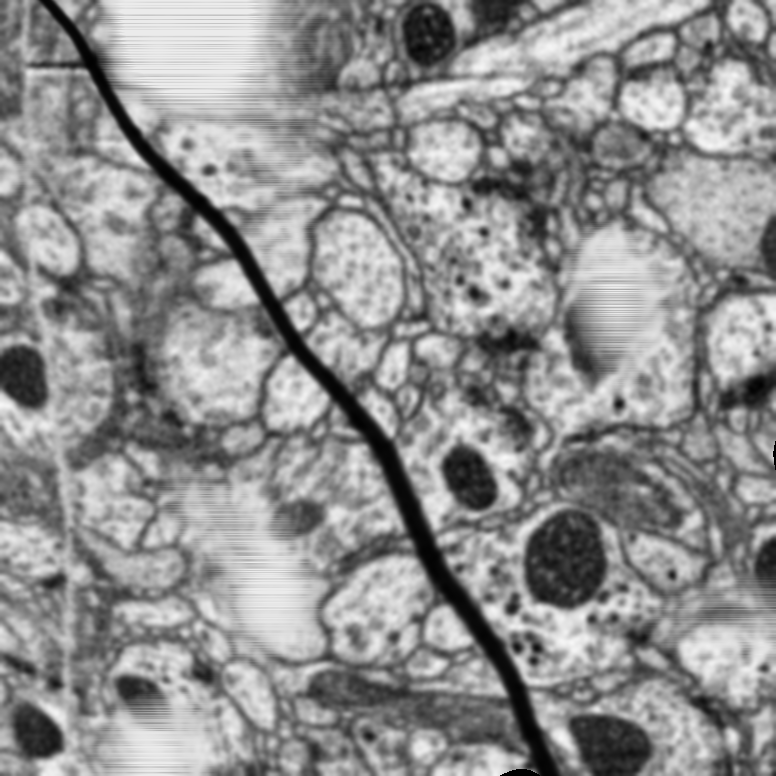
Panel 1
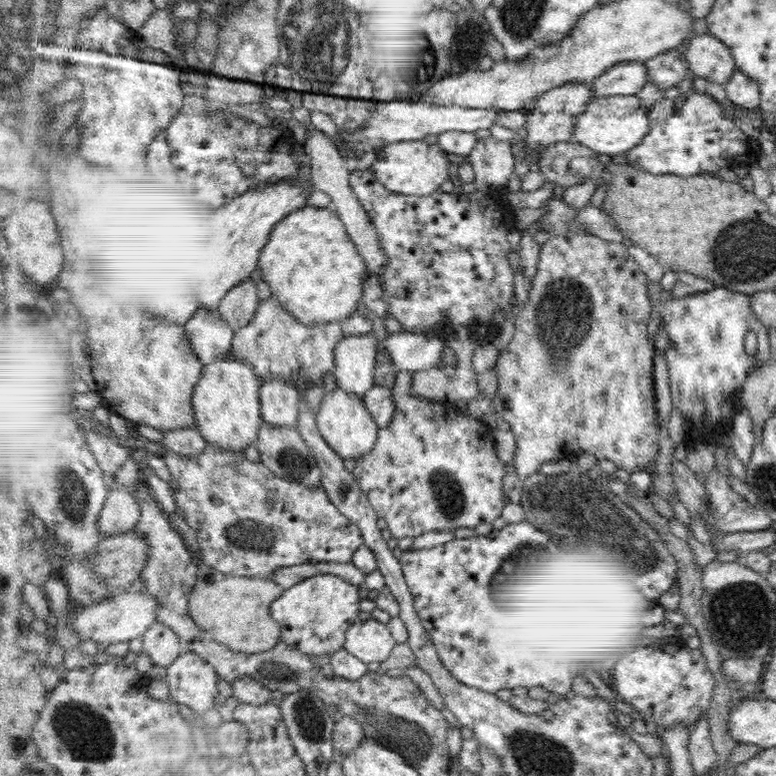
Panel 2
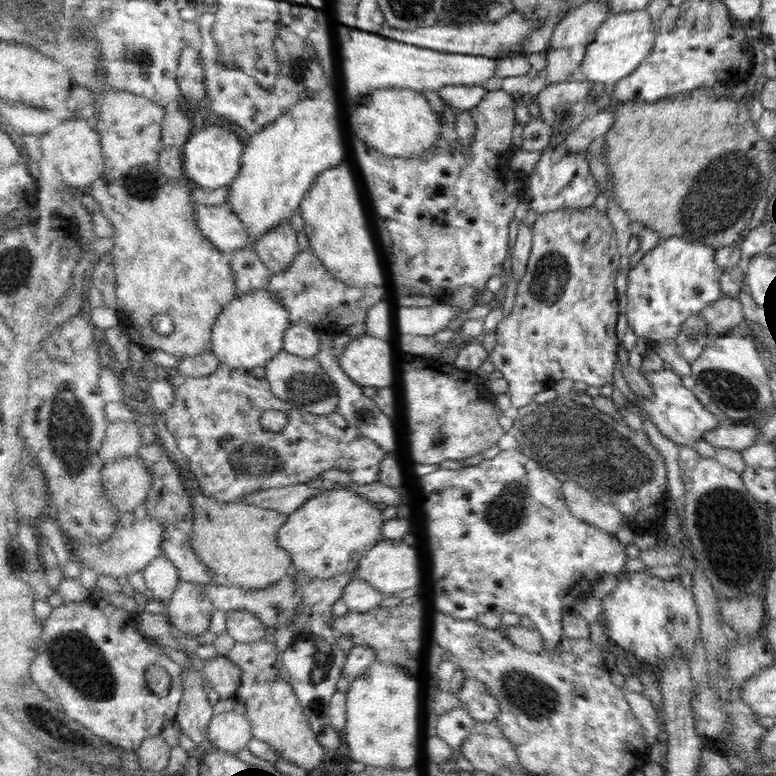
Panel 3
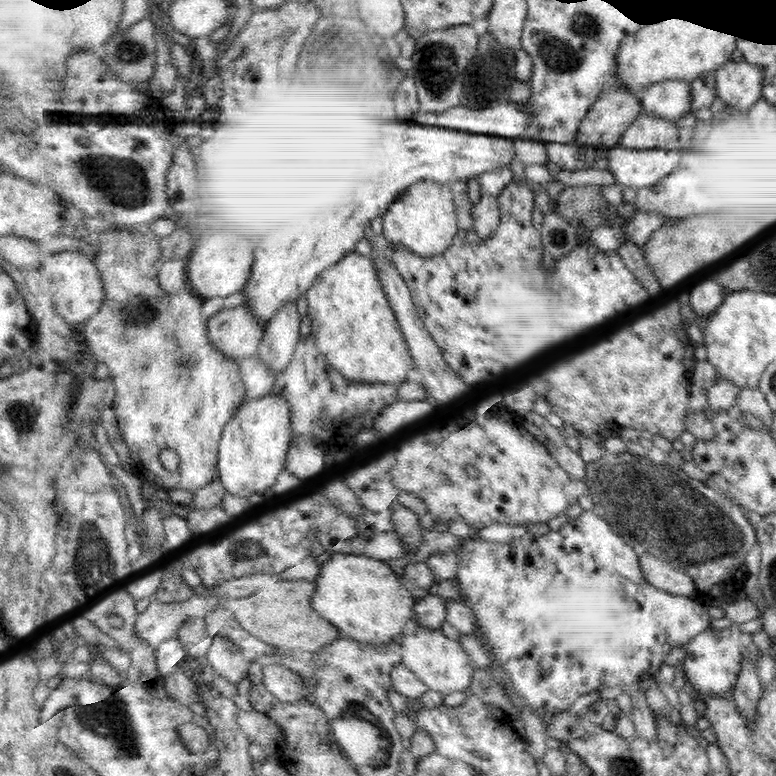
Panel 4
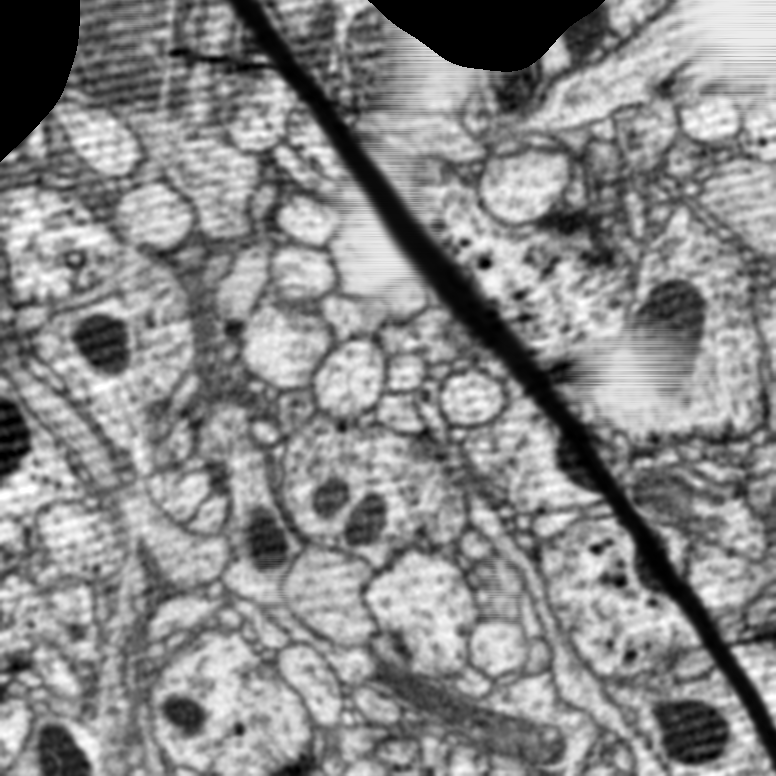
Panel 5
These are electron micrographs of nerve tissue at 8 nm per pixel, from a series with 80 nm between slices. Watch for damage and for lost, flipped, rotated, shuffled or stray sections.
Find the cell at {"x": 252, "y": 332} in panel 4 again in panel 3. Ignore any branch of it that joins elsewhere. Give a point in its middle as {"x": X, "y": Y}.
{"x": 223, "y": 227}

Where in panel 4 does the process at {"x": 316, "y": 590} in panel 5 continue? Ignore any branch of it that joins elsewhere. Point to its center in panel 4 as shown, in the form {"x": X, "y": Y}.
{"x": 278, "y": 612}

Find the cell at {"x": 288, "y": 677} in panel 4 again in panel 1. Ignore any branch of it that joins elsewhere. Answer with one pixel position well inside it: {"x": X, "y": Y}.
{"x": 310, "y": 713}

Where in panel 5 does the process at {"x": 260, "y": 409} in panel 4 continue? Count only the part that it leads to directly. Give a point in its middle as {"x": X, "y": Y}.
{"x": 352, "y": 382}

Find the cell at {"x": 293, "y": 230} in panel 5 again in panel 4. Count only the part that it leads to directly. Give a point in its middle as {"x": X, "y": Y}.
{"x": 223, "y": 264}

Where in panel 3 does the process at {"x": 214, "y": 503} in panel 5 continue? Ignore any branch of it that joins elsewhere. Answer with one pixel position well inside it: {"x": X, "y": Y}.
{"x": 120, "y": 442}

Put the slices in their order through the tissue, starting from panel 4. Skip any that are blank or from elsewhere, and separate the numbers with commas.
4, 3, 2, 1, 5

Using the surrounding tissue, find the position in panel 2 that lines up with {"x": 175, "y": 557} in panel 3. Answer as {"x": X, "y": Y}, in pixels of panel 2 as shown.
{"x": 181, "y": 622}

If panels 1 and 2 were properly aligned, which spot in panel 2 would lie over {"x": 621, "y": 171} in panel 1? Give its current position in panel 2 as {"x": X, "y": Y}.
{"x": 575, "y": 186}

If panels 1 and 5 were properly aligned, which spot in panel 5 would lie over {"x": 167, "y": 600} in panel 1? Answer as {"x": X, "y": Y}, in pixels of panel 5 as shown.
{"x": 222, "y": 588}

